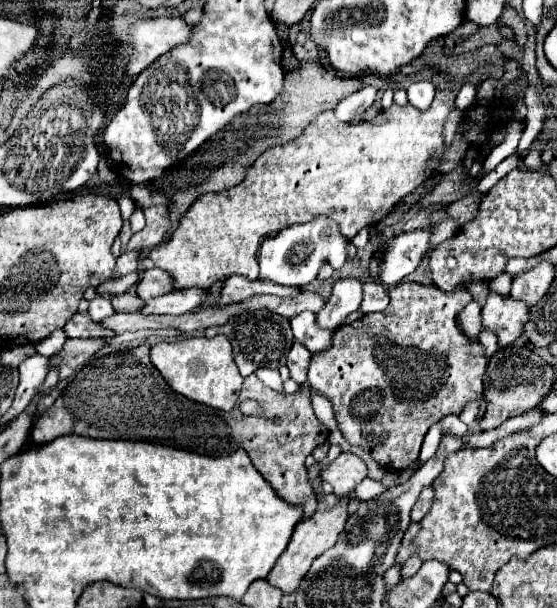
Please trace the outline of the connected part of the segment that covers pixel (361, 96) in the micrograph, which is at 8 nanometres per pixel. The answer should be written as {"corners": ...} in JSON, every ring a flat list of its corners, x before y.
{"corners":[[365,86,365,88,361,88,361,90,357,90,355,94,347,96,347,98,335,108,335,116,337,116,341,122,359,120,361,114,373,104,375,94,377,94,377,88,373,88,373,86]]}

